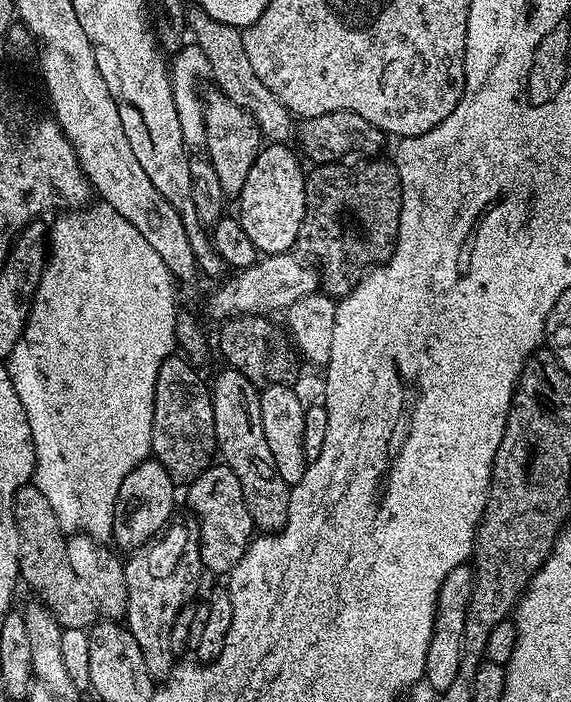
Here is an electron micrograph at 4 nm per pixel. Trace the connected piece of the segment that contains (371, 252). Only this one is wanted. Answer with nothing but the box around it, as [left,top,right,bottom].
[298,158,400,276]

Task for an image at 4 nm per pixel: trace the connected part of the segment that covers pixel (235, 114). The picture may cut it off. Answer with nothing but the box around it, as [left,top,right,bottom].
[203,90,262,197]

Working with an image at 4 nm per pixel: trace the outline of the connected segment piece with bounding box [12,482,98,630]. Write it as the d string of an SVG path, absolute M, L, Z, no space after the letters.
M29 482L17 490L12 509L18 526L20 580L36 591L33 592L35 599L45 604L50 614L54 614L61 628L91 628L98 619L96 602L70 566L66 533L50 507L50 501L42 495L42 490L36 488L35 483Z

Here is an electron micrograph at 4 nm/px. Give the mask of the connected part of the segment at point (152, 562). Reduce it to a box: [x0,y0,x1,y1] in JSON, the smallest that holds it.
[123,523,205,681]

